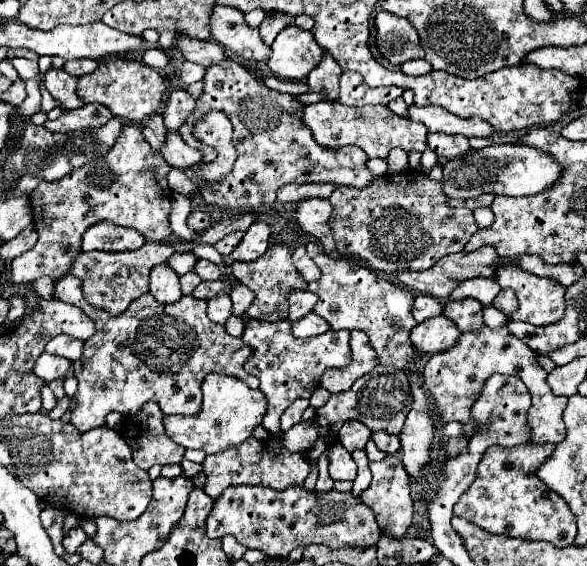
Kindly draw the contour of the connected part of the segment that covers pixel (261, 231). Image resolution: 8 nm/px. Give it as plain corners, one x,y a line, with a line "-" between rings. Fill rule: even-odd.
253,222
245,232
243,240
237,244
237,248
229,254
229,258
233,262
257,260
269,248
269,234
271,230
265,222

